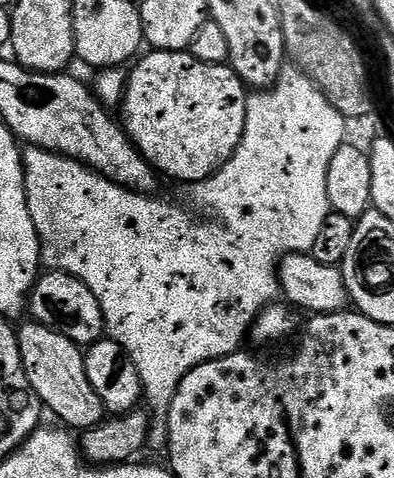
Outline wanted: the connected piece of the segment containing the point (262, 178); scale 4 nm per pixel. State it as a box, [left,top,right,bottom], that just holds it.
[22,69,348,452]

